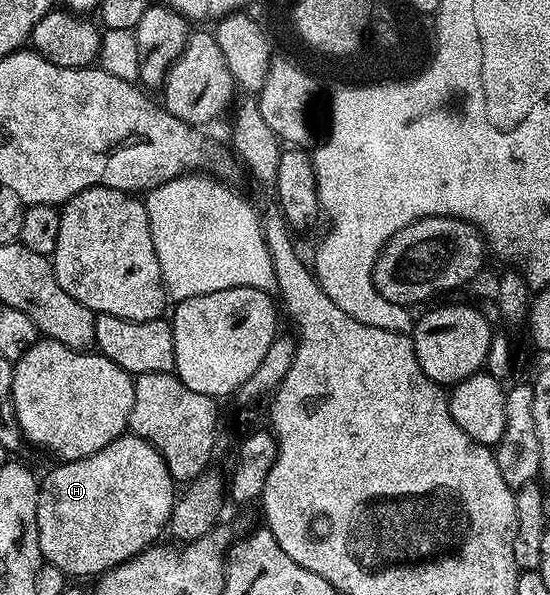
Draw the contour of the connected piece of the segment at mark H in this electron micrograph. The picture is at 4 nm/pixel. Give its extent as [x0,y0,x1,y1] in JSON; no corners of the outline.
[39,434,177,578]

